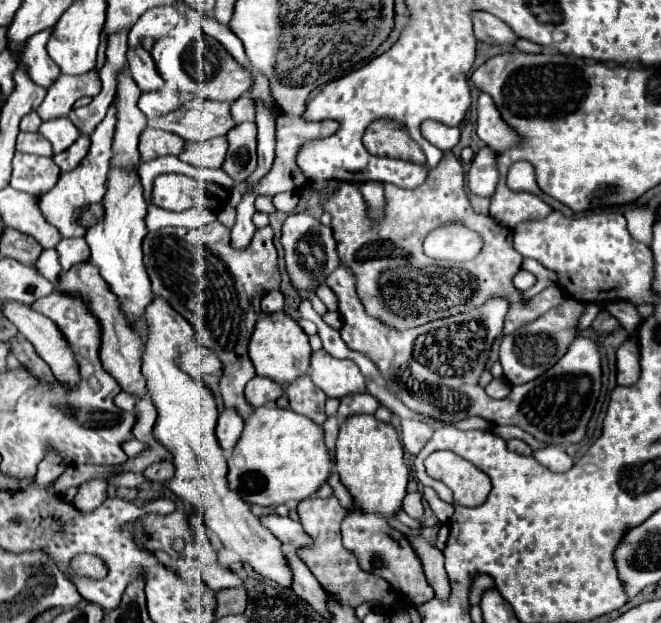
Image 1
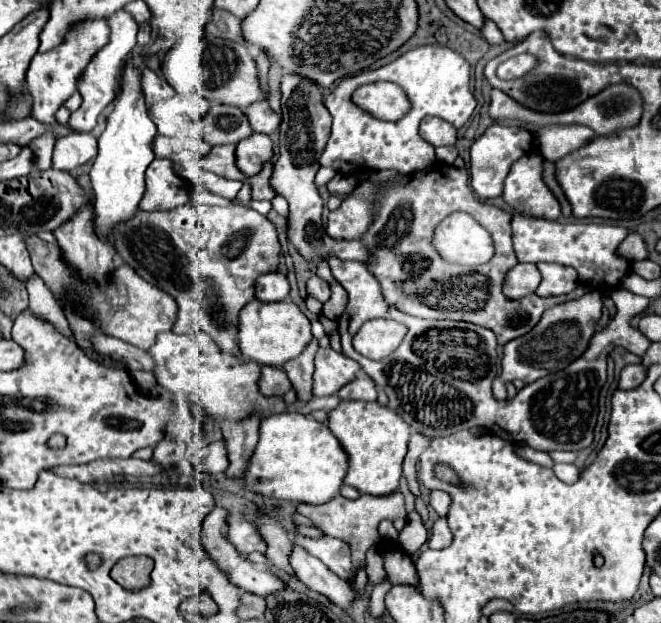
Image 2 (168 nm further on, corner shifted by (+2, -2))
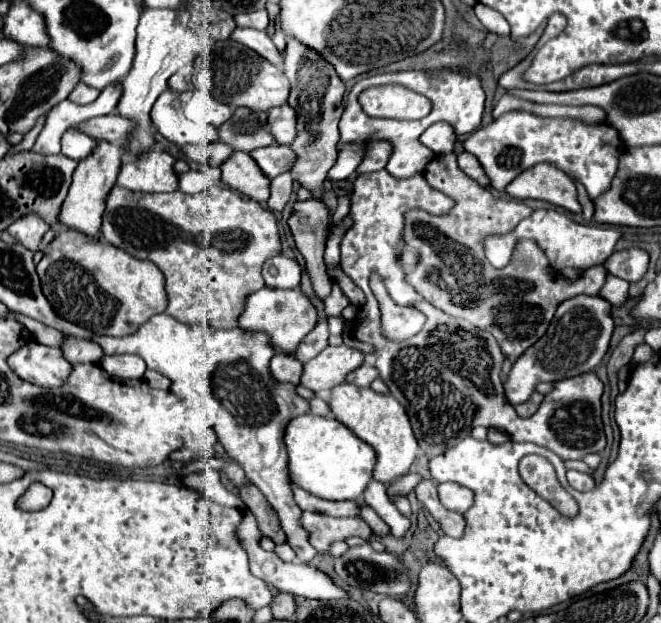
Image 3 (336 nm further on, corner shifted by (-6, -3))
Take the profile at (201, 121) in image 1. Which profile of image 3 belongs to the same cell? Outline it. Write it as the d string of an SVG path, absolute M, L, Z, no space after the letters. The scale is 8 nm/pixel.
M237 107L231 119L219 127L219 141L245 153L275 143L271 133L267 133L267 113L249 111L245 107Z

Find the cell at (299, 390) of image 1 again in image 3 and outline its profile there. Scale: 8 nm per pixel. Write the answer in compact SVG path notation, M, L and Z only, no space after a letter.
M319 321L317 327L301 341L301 345L297 347L295 351L295 357L301 361L301 363L307 363L311 361L313 357L317 357L325 347L327 347L327 337L329 337L329 331L327 331L327 321Z

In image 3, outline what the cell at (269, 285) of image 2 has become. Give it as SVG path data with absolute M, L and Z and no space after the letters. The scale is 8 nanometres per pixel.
M279 255L275 259L265 261L263 279L265 285L273 289L295 289L301 283L301 267L297 265L295 259Z

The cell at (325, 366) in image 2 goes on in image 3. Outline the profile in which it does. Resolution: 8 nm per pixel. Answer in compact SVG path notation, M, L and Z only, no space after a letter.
M339 345L339 347L327 347L317 355L317 359L311 359L305 363L301 385L311 391L329 391L337 385L341 385L347 377L347 373L361 367L365 355L359 349Z

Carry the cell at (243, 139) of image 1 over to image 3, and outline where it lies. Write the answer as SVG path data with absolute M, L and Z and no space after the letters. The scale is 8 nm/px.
M273 143L271 147L255 149L249 155L255 159L255 163L263 171L263 175L269 177L269 179L289 171L289 167L293 165L293 151L287 145Z

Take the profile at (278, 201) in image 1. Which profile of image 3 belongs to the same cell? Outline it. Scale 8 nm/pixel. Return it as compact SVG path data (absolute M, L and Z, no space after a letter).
M307 199L295 201L293 213L287 221L295 237L295 245L299 253L305 257L305 269L311 279L311 285L321 299L325 299L331 291L331 279L327 277L323 265L323 251L329 227L327 215L329 211L323 201Z

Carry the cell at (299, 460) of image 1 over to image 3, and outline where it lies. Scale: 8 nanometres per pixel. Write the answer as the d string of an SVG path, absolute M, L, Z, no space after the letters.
M313 413L295 417L285 429L285 445L289 451L289 479L307 493L329 499L345 501L359 499L373 475L375 451L357 439L343 423L333 417L319 417Z

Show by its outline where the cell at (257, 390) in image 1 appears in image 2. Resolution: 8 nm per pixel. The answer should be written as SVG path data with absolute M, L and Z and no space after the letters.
M263 366L259 388L261 388L261 394L267 394L267 396L283 396L291 388L291 382L281 368Z

